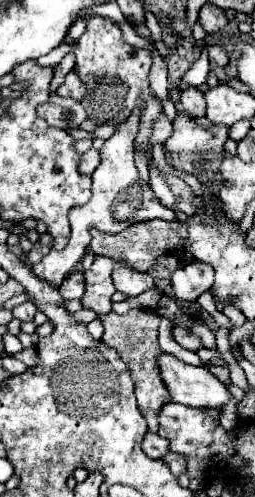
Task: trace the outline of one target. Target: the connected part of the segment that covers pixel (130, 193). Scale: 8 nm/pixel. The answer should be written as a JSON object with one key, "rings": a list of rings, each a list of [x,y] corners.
{"rings":[[[134,112],[126,124],[120,124],[116,134],[112,138],[106,140],[106,144],[102,146],[102,162],[100,166],[92,172],[92,198],[82,204],[72,208],[70,212],[70,226],[72,226],[72,236],[70,242],[56,250],[50,248],[50,252],[32,266],[34,274],[46,282],[50,282],[52,286],[60,286],[64,282],[64,278],[76,268],[76,264],[84,258],[88,246],[90,246],[90,230],[100,230],[106,234],[118,234],[126,228],[130,228],[136,222],[144,222],[144,220],[152,220],[152,218],[162,218],[162,220],[170,220],[176,222],[176,214],[168,208],[164,208],[152,188],[146,188],[146,182],[140,180],[136,164],[134,164],[134,138],[138,134],[138,122],[140,116],[138,112]]]}

